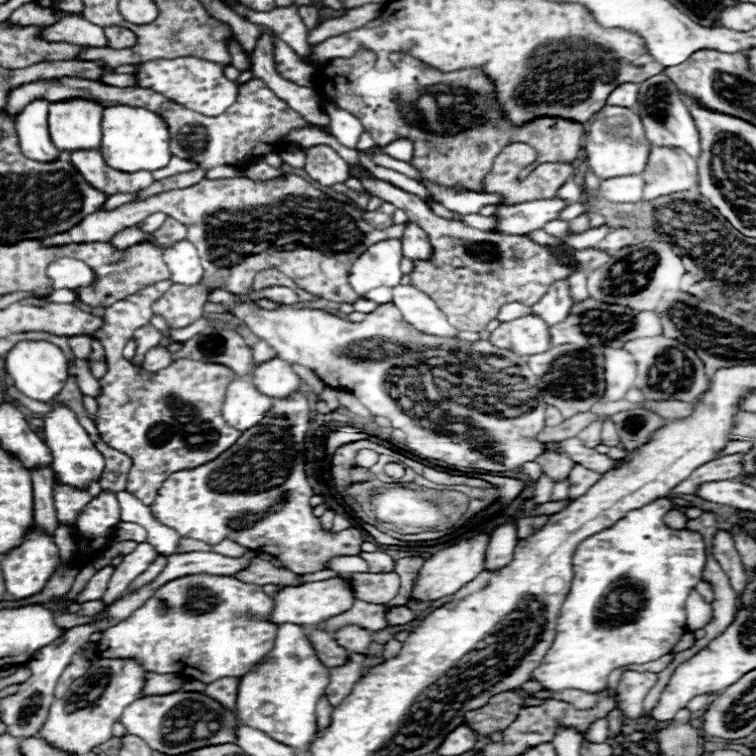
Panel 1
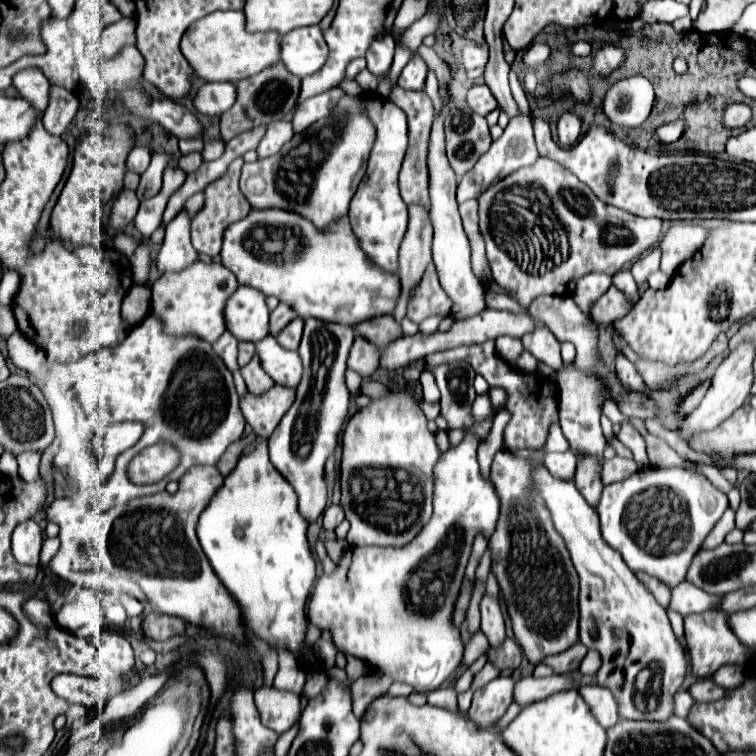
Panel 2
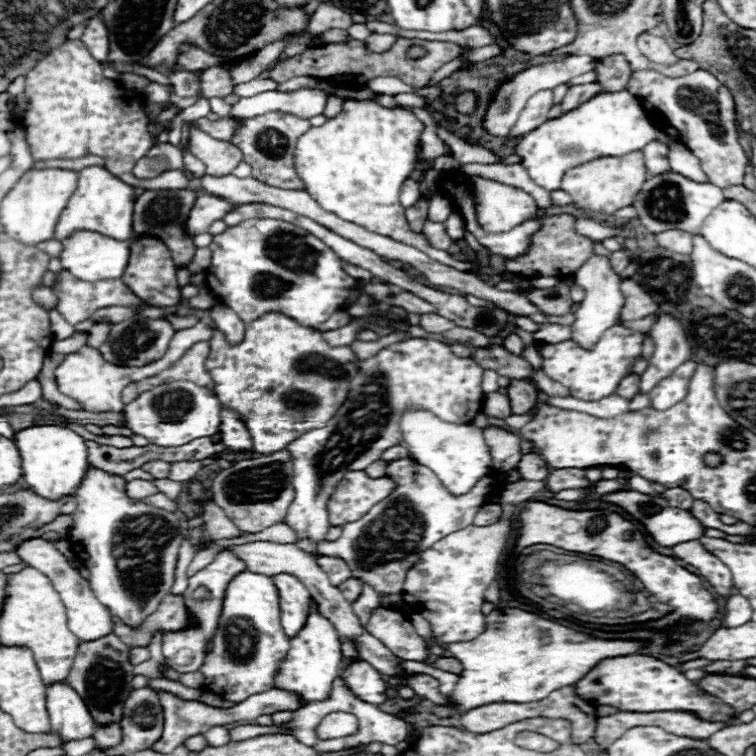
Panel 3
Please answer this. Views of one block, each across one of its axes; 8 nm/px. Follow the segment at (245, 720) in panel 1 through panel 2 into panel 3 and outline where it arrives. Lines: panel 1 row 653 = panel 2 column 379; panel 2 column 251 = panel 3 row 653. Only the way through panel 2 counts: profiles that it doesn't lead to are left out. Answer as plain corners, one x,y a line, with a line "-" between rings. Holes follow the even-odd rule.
244,570
228,582
214,634
214,650
200,666
200,672
206,678
206,688
230,702
242,702
254,694
272,690
278,662
288,648
290,640
280,626
280,596
274,580

